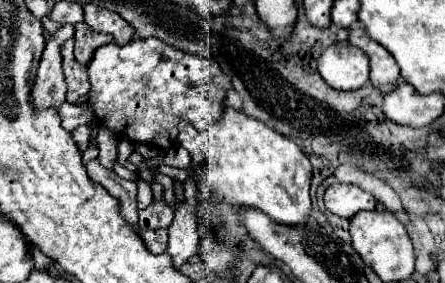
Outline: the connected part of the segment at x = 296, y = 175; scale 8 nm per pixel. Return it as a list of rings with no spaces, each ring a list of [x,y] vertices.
[[[229,106],[225,108],[223,120],[209,124],[209,128],[205,132],[195,130],[187,122],[179,124],[179,144],[191,154],[189,174],[197,182],[197,226],[199,226],[199,234],[205,236],[207,232],[213,232],[213,236],[219,244],[243,250],[255,266],[273,264],[273,260],[267,256],[267,252],[249,236],[249,232],[241,220],[243,210],[261,210],[263,214],[267,214],[277,224],[307,226],[307,218],[311,214],[309,184],[311,184],[311,176],[313,176],[313,168],[311,168],[309,158],[289,138],[281,136],[279,132],[267,128],[263,122],[249,118],[243,112],[237,112]]]

